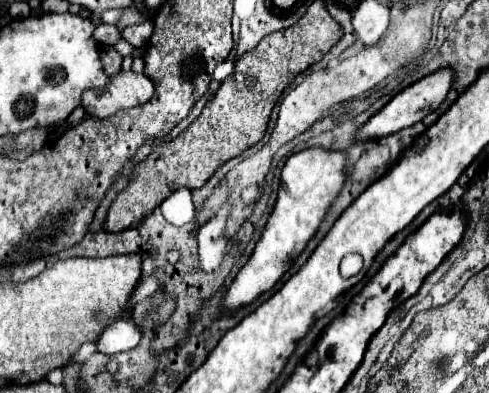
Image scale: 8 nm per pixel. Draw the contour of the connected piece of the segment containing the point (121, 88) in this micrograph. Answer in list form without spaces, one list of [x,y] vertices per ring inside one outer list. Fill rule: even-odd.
[[[133,70],[119,72],[109,80],[107,90],[87,90],[83,94],[83,108],[89,116],[105,120],[121,110],[129,110],[133,106],[149,102],[153,92],[155,86],[145,74],[135,74]]]

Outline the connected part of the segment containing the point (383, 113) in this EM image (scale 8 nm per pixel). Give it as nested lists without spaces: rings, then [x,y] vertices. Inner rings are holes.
[[[439,68],[439,70],[435,70],[433,74],[427,74],[425,78],[417,80],[415,84],[403,88],[399,94],[393,96],[393,100],[391,100],[387,106],[383,106],[383,108],[359,130],[357,140],[365,142],[365,140],[371,140],[371,138],[383,138],[383,136],[395,134],[395,132],[399,132],[399,130],[403,130],[403,128],[413,126],[415,122],[423,120],[431,110],[437,110],[437,108],[443,104],[443,100],[447,98],[447,92],[449,92],[451,86],[453,86],[453,74],[455,74],[453,68]]]

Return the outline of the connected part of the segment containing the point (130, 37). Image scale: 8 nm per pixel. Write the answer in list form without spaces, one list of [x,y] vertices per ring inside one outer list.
[[[145,20],[145,22],[141,22],[141,24],[133,24],[133,26],[125,26],[125,28],[123,28],[123,38],[125,38],[131,46],[135,46],[135,48],[145,46],[145,44],[149,42],[151,34],[153,34],[153,22],[151,22],[151,20]]]

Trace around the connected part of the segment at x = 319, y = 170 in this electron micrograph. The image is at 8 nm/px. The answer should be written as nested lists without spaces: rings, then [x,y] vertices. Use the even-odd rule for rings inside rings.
[[[307,148],[293,154],[281,172],[281,186],[275,210],[255,246],[253,256],[241,268],[235,282],[231,284],[227,296],[223,298],[225,310],[241,308],[253,302],[259,294],[273,288],[273,284],[289,270],[293,260],[305,250],[309,240],[319,230],[327,210],[339,196],[347,178],[347,154],[341,150],[327,148]]]

